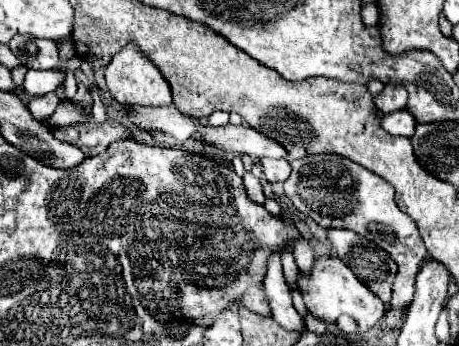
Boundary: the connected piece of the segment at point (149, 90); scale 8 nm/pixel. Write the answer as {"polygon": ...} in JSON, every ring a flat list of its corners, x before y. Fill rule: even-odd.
{"polygon":[[133,44,113,56,109,66,105,68,105,82,111,98,121,104,141,104,141,106,173,104,169,84,165,84,165,78,157,72,157,68,153,68,153,64,149,64,149,60,145,60,145,56,141,56,141,52]]}

